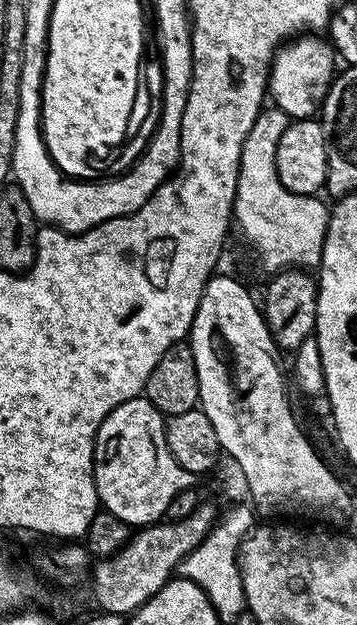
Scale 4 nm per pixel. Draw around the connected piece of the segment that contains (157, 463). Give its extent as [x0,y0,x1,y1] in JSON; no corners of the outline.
[92,397,194,529]

